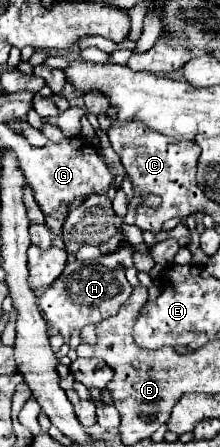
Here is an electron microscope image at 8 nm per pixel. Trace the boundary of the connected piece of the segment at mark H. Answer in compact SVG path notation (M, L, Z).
M123 246L121 250L101 256L95 262L69 262L63 274L57 278L53 286L49 286L39 296L39 308L49 326L59 332L71 332L75 328L83 328L87 324L97 324L107 316L113 316L123 306L125 298L131 294L133 286L125 278L127 266L133 264L131 246Z

